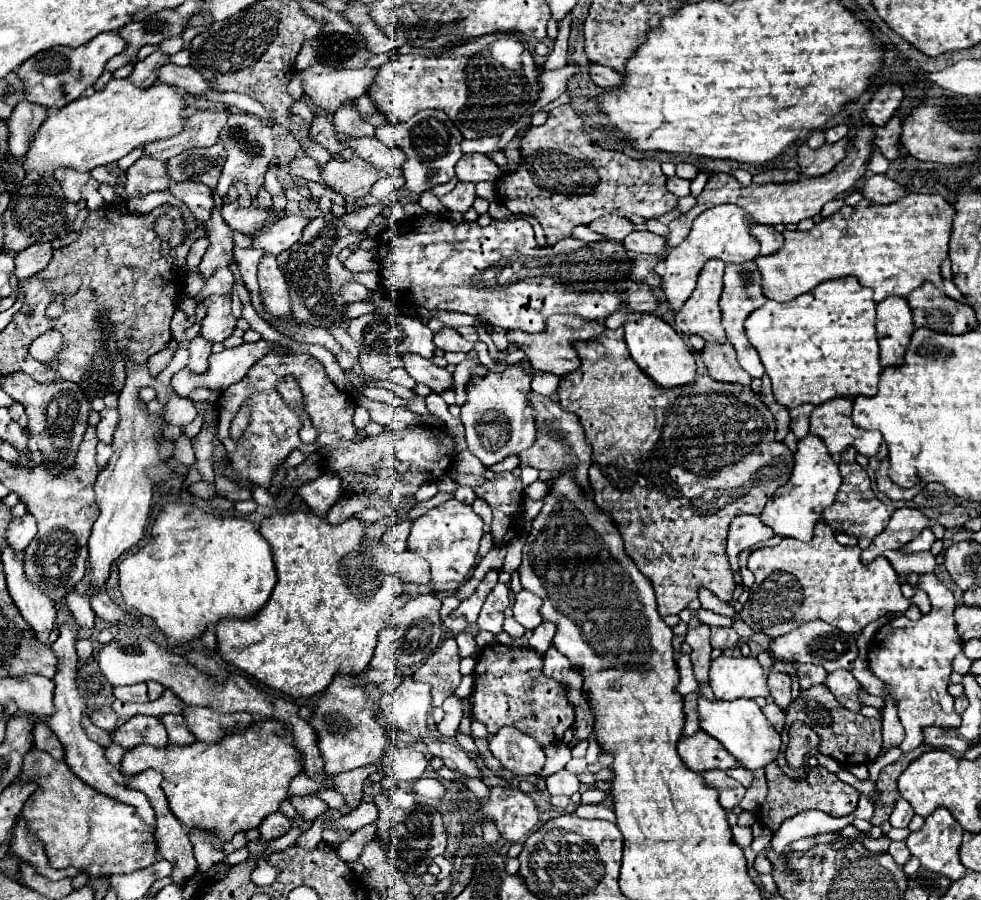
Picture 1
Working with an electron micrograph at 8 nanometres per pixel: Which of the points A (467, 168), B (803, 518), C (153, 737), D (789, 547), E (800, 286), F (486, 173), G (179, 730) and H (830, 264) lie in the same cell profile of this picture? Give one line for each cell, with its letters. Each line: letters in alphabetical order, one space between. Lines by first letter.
A F
B
C
D
E H
G

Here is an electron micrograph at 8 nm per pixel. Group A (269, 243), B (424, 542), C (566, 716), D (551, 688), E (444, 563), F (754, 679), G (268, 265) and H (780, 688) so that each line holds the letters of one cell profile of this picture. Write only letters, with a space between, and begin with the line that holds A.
A
B E
C D
F
G
H

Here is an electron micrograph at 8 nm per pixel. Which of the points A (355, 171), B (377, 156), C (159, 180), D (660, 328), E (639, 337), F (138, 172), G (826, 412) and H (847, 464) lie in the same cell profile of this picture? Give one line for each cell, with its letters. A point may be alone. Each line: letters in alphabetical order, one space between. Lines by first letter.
A
B
C F
D E
G
H

